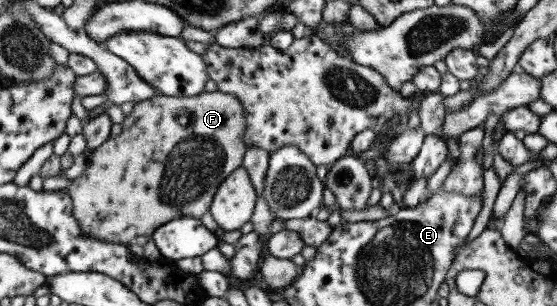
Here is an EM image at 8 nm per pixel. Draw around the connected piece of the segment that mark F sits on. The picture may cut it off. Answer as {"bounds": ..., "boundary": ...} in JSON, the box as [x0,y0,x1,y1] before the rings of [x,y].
{"bounds":[66,91,247,246],"boundary":[[[222,91],[205,92],[190,97],[172,97],[164,95],[156,95],[150,97],[146,101],[135,103],[134,109],[125,115],[122,124],[121,133],[104,141],[100,147],[91,152],[88,165],[82,175],[73,180],[74,185],[70,183],[66,189],[66,193],[70,195],[73,205],[73,215],[76,223],[80,225],[80,229],[89,237],[102,239],[104,243],[122,243],[125,246],[133,245],[135,237],[138,235],[151,236],[158,227],[172,221],[176,218],[195,217],[201,218],[204,213],[209,211],[214,194],[218,187],[225,181],[226,177],[234,170],[243,165],[243,159],[247,150],[245,133],[246,133],[246,113],[242,102],[232,94],[222,93]]]}

